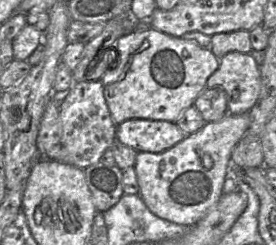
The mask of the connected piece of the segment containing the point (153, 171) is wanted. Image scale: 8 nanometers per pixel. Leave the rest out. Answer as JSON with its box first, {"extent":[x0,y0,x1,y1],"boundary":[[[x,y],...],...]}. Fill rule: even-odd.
{"extent":[134,113,249,226],"boundary":[[[227,113],[221,120],[208,122],[193,134],[162,153],[138,152],[134,164],[139,196],[159,218],[192,226],[210,210],[223,194],[225,178],[232,168],[231,154],[249,127],[248,113]]]}

